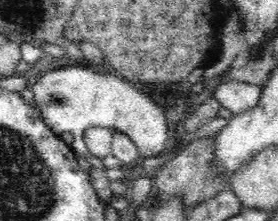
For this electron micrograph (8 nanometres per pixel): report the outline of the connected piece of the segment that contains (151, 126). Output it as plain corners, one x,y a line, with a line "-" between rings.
80,62
72,66
52,67
48,73
43,73
36,81
31,81
30,87
34,92
34,104
40,110
44,124
59,136
63,133
74,135
71,144
73,151
95,167
90,180
104,204
108,204
113,196
111,182
105,175
102,161
92,156
84,146
82,136
88,127
110,127
128,135
137,146
141,160
160,158
170,145
162,107
148,92
144,92
141,85
118,74
100,74
85,62

